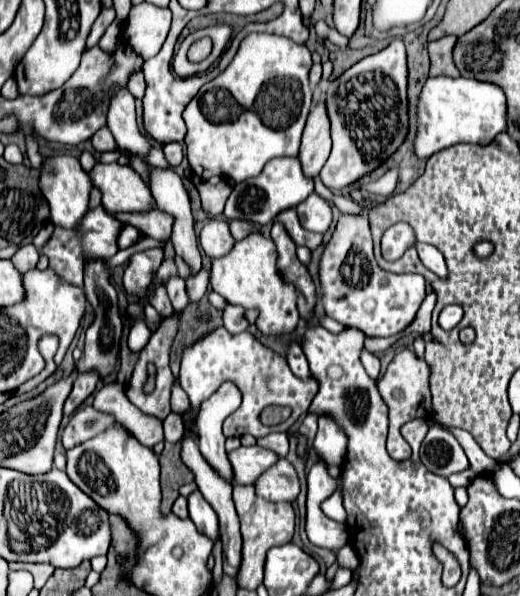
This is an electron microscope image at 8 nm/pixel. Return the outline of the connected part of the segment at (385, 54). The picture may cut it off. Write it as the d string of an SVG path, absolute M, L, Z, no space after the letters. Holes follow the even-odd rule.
M393 39L389 47L361 59L329 85L327 109L331 117L333 149L321 169L321 179L331 191L349 189L403 145L409 131L407 75L405 43ZM371 113L375 119L371 119Z

